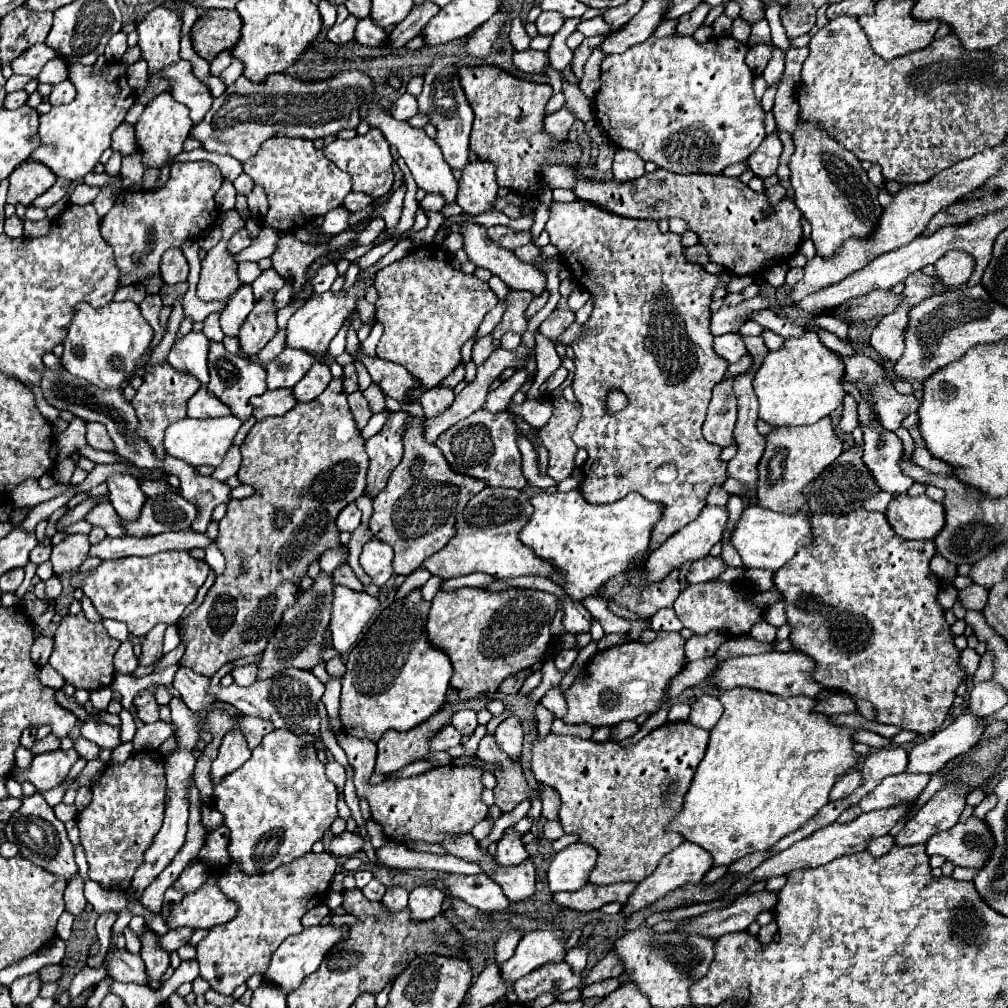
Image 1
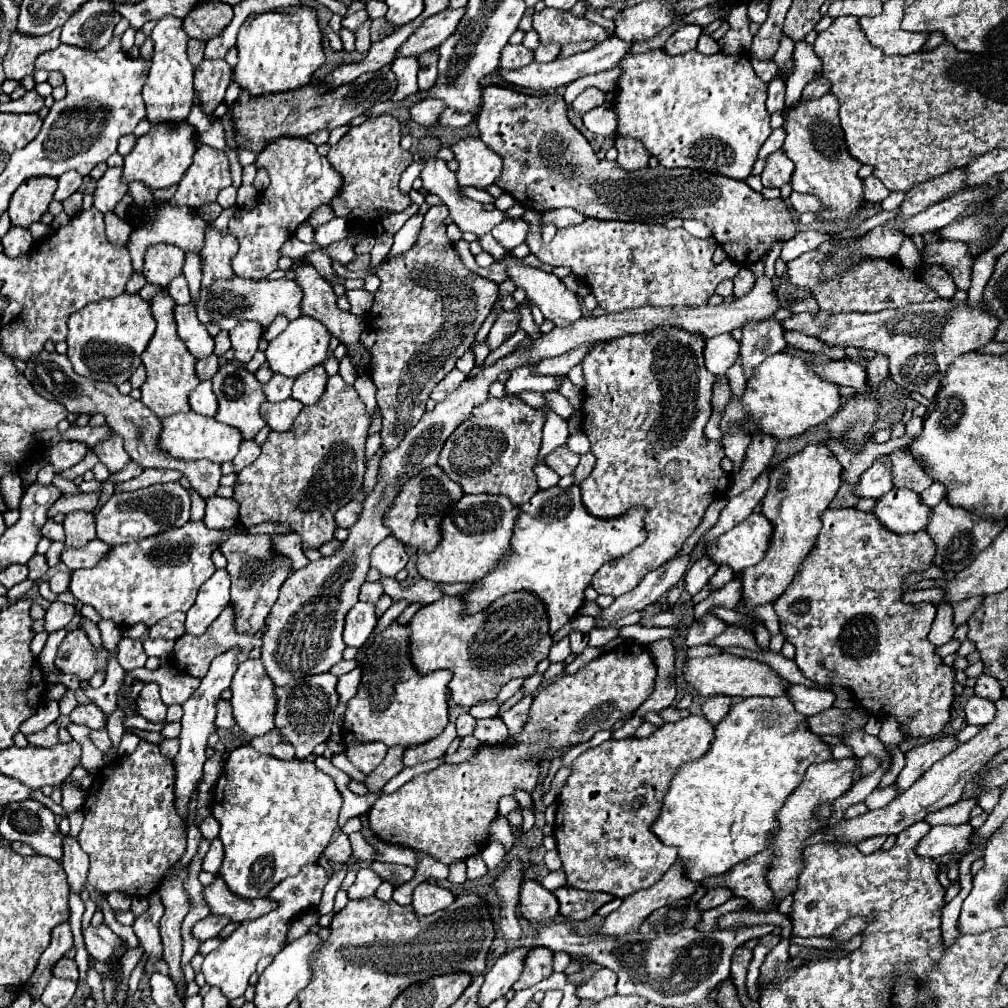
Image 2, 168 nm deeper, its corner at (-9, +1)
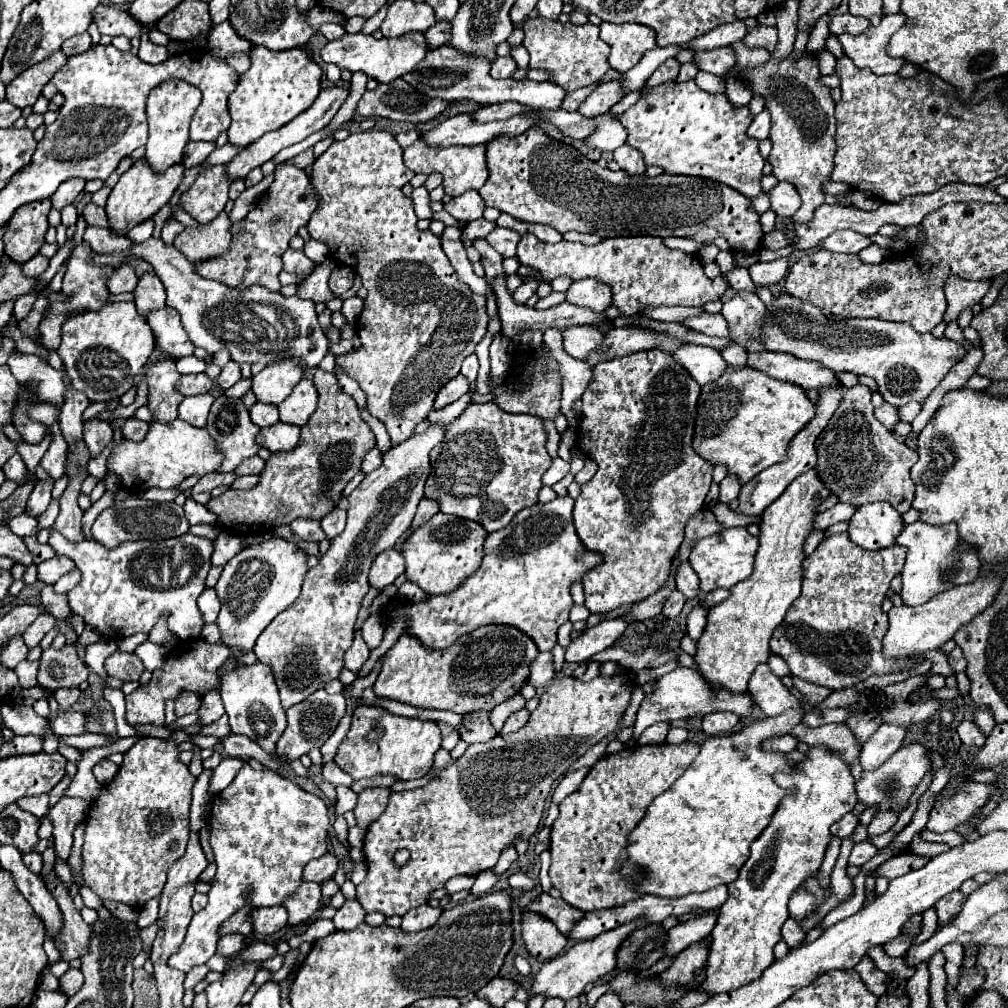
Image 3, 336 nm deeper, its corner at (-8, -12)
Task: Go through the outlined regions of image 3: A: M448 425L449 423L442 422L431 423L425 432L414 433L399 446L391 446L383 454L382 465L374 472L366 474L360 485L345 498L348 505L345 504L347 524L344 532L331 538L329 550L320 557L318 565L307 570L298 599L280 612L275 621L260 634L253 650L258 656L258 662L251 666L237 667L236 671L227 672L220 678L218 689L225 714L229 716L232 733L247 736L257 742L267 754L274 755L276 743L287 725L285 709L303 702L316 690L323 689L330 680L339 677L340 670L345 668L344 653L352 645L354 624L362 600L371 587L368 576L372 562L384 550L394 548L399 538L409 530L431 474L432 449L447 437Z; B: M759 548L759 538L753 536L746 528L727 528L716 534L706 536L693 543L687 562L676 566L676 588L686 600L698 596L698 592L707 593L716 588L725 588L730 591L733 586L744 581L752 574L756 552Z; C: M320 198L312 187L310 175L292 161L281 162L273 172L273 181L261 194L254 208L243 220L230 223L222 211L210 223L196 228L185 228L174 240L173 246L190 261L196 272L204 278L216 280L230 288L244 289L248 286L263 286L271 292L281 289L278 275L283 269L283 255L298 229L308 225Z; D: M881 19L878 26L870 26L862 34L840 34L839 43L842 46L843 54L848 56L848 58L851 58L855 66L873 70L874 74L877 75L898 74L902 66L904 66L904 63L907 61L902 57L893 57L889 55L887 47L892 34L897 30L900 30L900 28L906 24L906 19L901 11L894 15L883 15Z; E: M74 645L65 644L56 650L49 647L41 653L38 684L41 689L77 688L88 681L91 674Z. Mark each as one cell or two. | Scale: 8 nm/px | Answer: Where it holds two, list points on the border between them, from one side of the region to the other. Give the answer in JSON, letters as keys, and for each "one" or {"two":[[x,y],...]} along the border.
{"A":{"two":[[258,661],[264,663],[271,671],[278,690],[280,703],[285,708]]},"B":{"two":[[688,561],[698,578],[700,589]]},"C":{"two":[[233,223],[230,227],[231,244],[229,250],[221,256],[213,257],[196,267]]},"D":"one","E":"one"}

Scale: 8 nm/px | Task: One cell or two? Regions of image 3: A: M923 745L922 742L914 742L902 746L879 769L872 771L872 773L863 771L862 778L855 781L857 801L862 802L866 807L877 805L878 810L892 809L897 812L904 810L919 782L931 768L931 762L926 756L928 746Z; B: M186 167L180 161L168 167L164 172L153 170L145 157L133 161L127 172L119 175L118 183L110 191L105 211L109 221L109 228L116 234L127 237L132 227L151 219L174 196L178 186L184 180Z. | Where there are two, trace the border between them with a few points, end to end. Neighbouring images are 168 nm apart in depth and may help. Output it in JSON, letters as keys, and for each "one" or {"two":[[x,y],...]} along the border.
{"A":"one","B":"one"}

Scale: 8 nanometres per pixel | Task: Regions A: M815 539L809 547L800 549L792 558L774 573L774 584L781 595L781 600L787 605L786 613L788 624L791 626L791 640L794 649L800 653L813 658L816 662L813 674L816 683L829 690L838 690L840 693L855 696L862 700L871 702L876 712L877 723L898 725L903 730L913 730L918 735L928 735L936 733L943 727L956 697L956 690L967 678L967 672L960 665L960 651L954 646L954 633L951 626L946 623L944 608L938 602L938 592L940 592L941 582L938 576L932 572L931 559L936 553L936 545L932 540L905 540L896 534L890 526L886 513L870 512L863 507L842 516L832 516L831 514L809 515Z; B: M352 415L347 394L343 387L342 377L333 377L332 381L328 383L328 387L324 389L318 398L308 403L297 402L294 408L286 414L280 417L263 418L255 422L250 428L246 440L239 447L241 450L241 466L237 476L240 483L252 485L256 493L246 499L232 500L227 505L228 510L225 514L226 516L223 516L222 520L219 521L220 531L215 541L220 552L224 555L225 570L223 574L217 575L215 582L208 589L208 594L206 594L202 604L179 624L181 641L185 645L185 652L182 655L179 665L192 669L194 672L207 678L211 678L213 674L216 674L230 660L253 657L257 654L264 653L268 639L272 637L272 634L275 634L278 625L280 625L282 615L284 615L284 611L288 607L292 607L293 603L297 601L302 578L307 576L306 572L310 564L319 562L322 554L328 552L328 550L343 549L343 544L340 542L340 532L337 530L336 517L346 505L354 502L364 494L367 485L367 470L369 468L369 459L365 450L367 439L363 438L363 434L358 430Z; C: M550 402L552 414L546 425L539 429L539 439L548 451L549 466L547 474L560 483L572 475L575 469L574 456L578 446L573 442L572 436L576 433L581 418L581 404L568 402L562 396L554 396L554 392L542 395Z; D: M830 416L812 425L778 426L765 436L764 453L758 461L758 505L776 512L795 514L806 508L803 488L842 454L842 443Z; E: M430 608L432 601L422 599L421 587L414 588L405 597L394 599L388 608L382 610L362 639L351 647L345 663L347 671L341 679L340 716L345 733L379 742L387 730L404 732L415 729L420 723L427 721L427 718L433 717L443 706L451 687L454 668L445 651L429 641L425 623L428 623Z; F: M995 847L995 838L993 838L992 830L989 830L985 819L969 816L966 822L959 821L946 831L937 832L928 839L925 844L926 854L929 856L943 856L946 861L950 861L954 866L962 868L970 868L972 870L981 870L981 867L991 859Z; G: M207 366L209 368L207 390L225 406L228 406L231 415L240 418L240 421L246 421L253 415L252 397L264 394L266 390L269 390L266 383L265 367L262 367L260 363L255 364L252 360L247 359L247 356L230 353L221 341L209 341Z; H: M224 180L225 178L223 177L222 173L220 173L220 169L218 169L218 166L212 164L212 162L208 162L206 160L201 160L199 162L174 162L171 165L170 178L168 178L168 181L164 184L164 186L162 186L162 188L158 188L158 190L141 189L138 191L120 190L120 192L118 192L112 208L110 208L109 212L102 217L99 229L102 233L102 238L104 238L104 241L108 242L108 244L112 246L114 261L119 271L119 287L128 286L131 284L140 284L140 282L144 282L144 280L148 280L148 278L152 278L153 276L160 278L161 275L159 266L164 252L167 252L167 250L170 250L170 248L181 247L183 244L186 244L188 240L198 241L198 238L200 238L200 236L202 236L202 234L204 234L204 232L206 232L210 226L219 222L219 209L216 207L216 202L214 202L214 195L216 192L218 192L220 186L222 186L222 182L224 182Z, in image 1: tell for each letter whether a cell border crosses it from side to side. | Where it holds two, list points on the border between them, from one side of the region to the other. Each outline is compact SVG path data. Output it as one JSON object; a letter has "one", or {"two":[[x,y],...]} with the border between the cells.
{"A":"one","B":"one","C":"one","D":"one","E":"one","F":"one","G":"one","H":"one"}

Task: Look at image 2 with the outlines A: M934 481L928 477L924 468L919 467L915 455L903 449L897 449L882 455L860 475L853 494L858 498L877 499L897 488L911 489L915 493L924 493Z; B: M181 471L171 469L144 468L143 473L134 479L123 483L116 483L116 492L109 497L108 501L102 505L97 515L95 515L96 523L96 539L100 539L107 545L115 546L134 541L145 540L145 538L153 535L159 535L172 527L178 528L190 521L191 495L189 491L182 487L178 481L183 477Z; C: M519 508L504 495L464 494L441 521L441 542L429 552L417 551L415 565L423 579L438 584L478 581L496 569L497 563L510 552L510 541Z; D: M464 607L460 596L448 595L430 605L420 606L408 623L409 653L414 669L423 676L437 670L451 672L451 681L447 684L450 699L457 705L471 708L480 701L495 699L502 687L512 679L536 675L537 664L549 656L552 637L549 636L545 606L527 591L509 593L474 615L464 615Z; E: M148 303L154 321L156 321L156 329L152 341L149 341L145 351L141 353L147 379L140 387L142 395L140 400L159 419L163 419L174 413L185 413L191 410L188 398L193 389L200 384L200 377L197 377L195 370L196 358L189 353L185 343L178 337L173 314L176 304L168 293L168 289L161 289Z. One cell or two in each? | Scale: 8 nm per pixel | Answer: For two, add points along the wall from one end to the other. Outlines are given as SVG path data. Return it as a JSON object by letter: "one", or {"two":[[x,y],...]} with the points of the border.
{"A":{"two":[[888,455],[891,465],[891,481],[894,486]]},"B":{"two":[[177,482],[153,483],[128,491],[115,492]]},"C":"one","D":"one","E":"one"}

